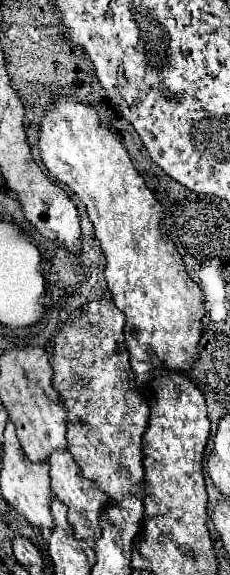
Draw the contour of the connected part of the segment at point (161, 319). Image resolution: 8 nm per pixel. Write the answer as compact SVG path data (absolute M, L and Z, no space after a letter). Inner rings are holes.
M54 95L54 103L38 129L38 147L42 163L50 175L70 187L88 209L96 237L108 261L104 271L108 289L114 297L114 305L126 315L124 337L130 351L130 365L136 375L136 383L140 385L142 393L148 395L148 389L144 387L148 385L152 371L188 371L198 359L198 341L202 337L202 315L198 315L196 307L196 283L188 277L186 265L174 241L160 231L162 205L134 169L120 137L100 123L98 111L94 111L88 103L82 103L70 95Z

